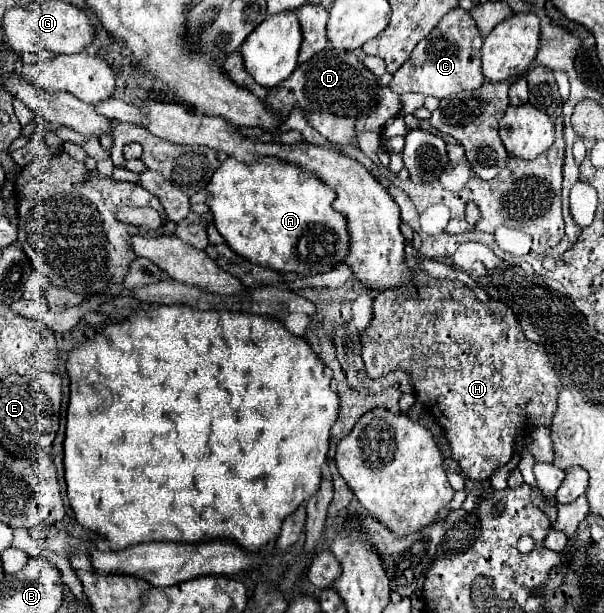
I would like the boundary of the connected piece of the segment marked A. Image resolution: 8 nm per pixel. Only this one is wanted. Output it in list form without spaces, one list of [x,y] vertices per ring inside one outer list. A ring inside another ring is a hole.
[[[227,158],[213,174],[207,190],[207,206],[211,208],[217,230],[231,246],[231,250],[235,250],[251,264],[267,266],[277,272],[313,276],[333,270],[335,264],[343,264],[345,256],[349,254],[347,220],[331,206],[335,200],[335,192],[321,180],[315,180],[315,176],[303,176],[303,172],[299,172],[299,168],[295,168],[293,164],[275,164],[275,158],[263,158],[255,164],[243,164],[235,158]]]

